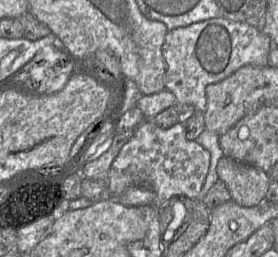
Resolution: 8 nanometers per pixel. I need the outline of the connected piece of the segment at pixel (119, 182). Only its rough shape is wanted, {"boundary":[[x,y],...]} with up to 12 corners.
{"boundary":[[146,120],[120,149],[106,184],[113,199],[149,187],[155,207],[197,198],[208,150],[183,123]]}

